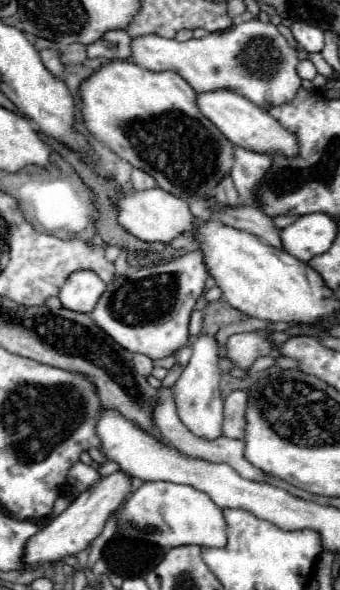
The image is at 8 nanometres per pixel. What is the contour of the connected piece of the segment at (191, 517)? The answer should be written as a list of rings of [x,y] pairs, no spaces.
[[[143,483],[117,513],[117,531],[125,537],[145,539],[161,547],[225,547],[227,523],[223,511],[201,491],[175,483]]]

